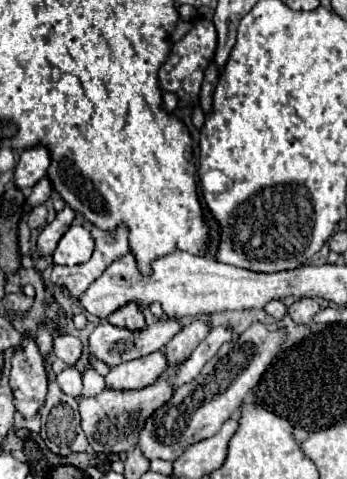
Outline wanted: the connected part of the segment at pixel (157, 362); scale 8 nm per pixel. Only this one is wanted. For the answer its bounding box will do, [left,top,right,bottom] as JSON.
[106,350,168,390]

